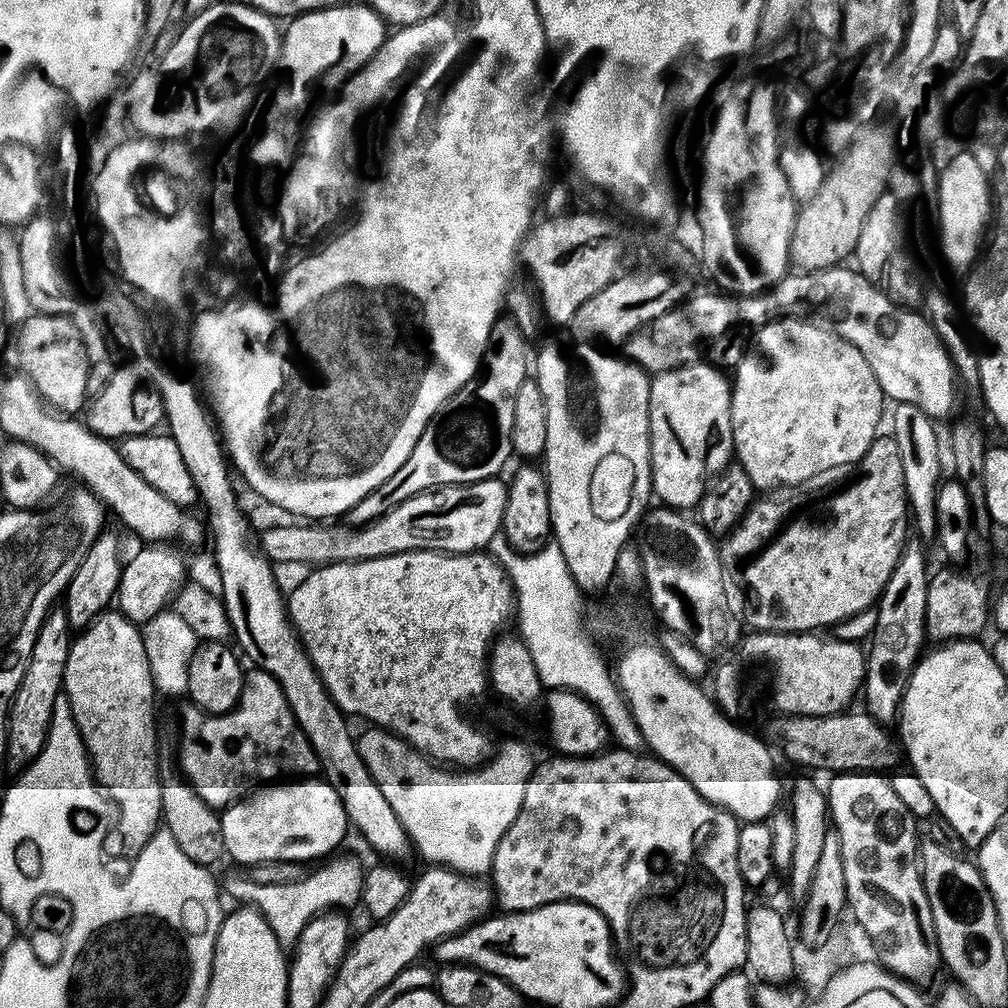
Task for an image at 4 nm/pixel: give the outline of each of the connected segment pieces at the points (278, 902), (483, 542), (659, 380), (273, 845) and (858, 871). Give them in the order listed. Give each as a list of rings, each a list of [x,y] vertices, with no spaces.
[[[346,858],[328,864],[316,872],[311,871],[300,881],[282,885],[258,885],[242,878],[236,872],[228,872],[222,878],[225,890],[236,898],[242,898],[260,911],[267,919],[267,924],[274,930],[275,937],[280,940],[281,947],[290,948],[295,945],[302,930],[318,913],[333,906],[344,906],[354,898],[352,884],[353,862]]]
[[[493,478],[490,480],[479,480],[478,482],[470,482],[469,484],[441,484],[438,488],[429,488],[426,492],[419,492],[414,494],[410,498],[406,498],[401,504],[396,504],[395,507],[390,509],[386,514],[378,517],[376,520],[371,520],[364,525],[347,526],[340,524],[342,522],[330,522],[328,526],[291,526],[291,524],[285,524],[283,526],[272,527],[261,531],[260,538],[260,550],[261,553],[273,563],[278,562],[314,562],[313,564],[325,564],[325,563],[344,563],[346,561],[354,560],[367,560],[374,557],[382,557],[398,552],[414,552],[417,550],[435,550],[437,552],[475,552],[477,550],[487,549],[490,538],[494,538],[498,535],[498,531],[504,522],[504,507],[506,506],[506,498],[508,497],[508,485],[503,479]]]
[[[695,362],[689,364],[682,364],[676,368],[666,369],[664,372],[657,372],[651,377],[650,380],[650,398],[648,399],[648,441],[650,442],[650,466],[652,467],[652,491],[654,493],[655,499],[660,499],[657,501],[663,502],[667,507],[673,510],[688,510],[684,508],[695,509],[700,503],[700,497],[704,495],[706,491],[706,483],[704,484],[704,479],[707,478],[708,472],[720,472],[728,464],[728,459],[731,461],[734,456],[734,449],[732,447],[732,385],[730,383],[729,377],[724,377],[725,374],[719,367],[711,362]]]
[[[300,778],[295,782],[272,782],[257,787],[223,809],[220,821],[224,851],[242,866],[264,864],[269,860],[309,862],[338,847],[344,831],[350,828],[338,794],[320,778]]]
[[[842,772],[831,777],[832,781],[826,784],[826,795],[828,798],[828,811],[830,813],[830,824],[840,839],[842,870],[845,871],[845,894],[847,896],[847,907],[852,910],[851,919],[860,924],[862,930],[870,936],[876,944],[879,952],[879,963],[892,976],[899,978],[913,986],[919,984],[928,984],[932,980],[932,975],[942,968],[940,957],[940,948],[936,942],[936,932],[934,918],[931,914],[930,902],[927,898],[927,892],[924,889],[923,878],[921,876],[921,859],[918,851],[918,841],[916,842],[916,824],[912,821],[913,813],[903,804],[902,800],[894,792],[894,786],[891,785],[887,775],[874,772]]]

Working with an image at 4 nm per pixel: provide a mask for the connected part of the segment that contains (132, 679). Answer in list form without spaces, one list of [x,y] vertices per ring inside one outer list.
[[[103,610],[83,629],[80,637],[71,641],[64,671],[63,695],[80,731],[80,737],[90,757],[93,773],[117,807],[117,819],[102,842],[107,858],[136,859],[144,851],[146,842],[160,826],[162,772],[156,769],[156,716],[152,713],[152,699],[158,696],[152,680],[147,650],[141,631],[119,610]]]

